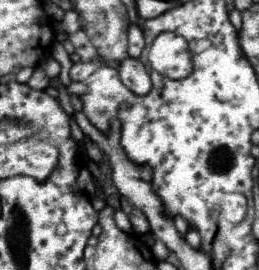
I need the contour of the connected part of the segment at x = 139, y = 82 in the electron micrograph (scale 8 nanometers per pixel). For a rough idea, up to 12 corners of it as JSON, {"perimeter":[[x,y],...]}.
{"perimeter":[[125,58],[119,64],[121,82],[137,96],[151,90],[147,68]]}

